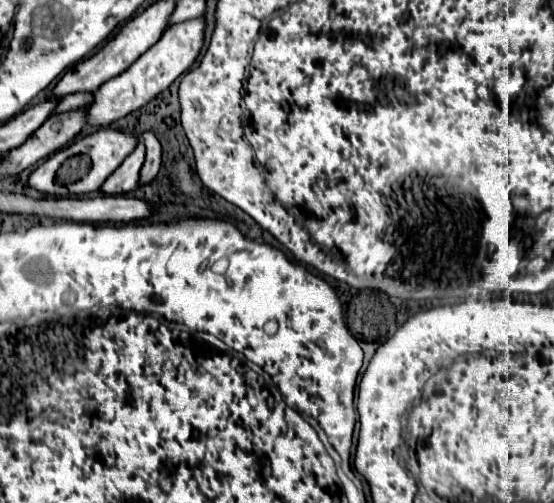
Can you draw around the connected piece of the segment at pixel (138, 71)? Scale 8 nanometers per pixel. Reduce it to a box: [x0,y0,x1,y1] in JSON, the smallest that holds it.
[88,17,206,127]

